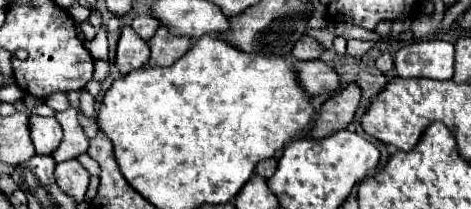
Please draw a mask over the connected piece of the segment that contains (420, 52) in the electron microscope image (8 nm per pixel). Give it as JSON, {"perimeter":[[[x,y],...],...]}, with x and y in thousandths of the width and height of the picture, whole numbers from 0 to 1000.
{"perimeter":[[[934,187],[887,196],[841,244],[837,321],[849,368],[909,368],[960,378],[964,349],[964,215]]]}

